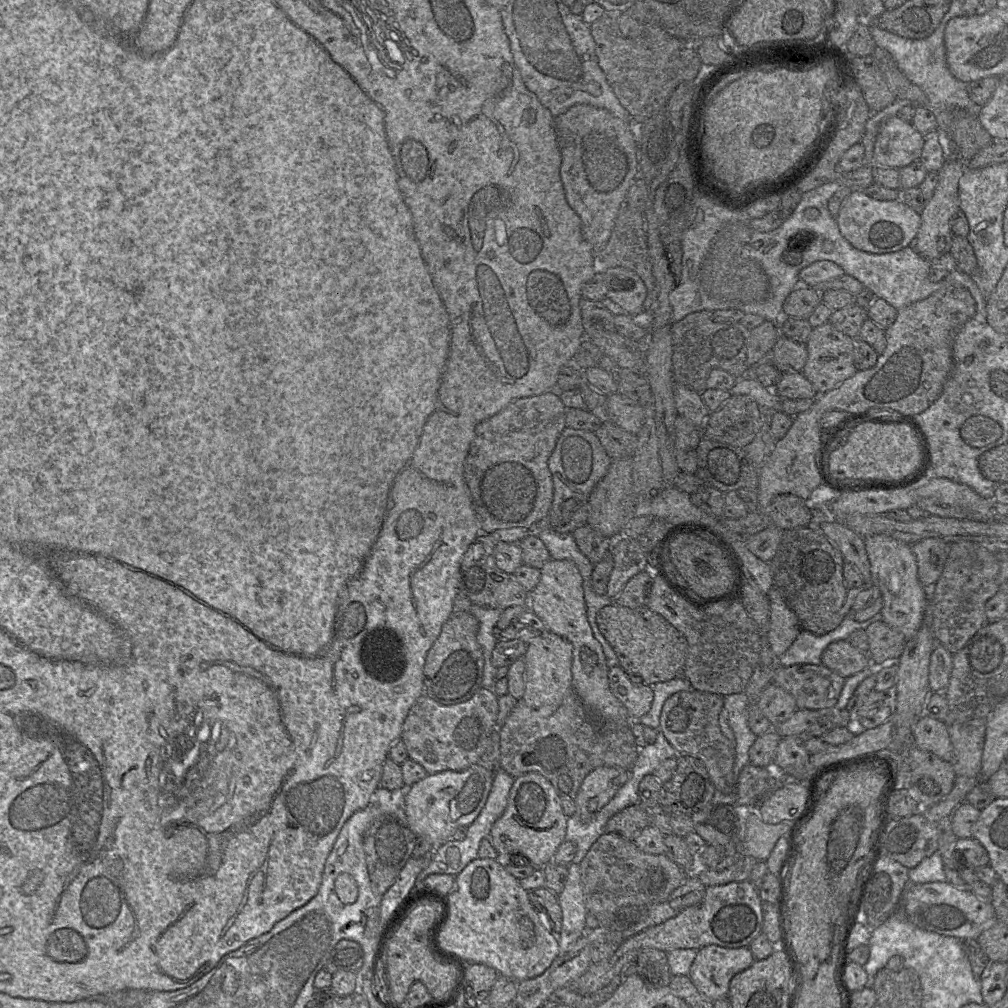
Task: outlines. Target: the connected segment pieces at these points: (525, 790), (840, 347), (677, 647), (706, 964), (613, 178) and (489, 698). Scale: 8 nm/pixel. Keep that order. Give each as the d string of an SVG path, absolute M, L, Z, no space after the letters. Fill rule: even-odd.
M530 772L514 779L506 808L493 824L490 837L498 855L508 855L514 866L530 864L542 869L552 862L559 846L566 841L567 820L561 798L552 784L544 776ZM519 855L526 857L529 862Z
M829 322L813 328L805 344L807 360L801 373L818 393L834 389L858 371L855 366L854 340L838 331Z
M613 601L598 611L596 621L600 632L615 651L619 666L629 676L638 676L644 684L653 685L683 675L687 641L659 614L645 606L628 608Z
M709 945L697 950L688 977L701 994L714 1002L728 997L732 978L754 961L748 947Z
M587 104L570 107L556 116L554 123L567 203L580 217L584 239L595 253L599 252L610 238L630 186L639 176L636 131L606 109Z
M483 686L469 700L454 705L442 705L427 695L421 695L410 707L402 725L400 738L406 746L408 758L423 766L428 774L445 770L462 771L479 763L496 727L498 710L498 696Z

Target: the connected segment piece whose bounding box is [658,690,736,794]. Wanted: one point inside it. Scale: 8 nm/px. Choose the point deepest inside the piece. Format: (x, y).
(689, 721)

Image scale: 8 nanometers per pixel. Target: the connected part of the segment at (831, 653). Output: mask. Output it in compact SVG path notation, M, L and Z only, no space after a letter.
M847 640L830 643L822 653L821 662L844 678L851 677L872 665L868 652L860 651Z

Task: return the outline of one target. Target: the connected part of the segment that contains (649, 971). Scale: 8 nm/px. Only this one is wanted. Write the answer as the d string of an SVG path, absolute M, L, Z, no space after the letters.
M647 949L633 958L620 974L620 983L631 975L640 976L648 987L669 986L672 975L669 970L666 952Z

